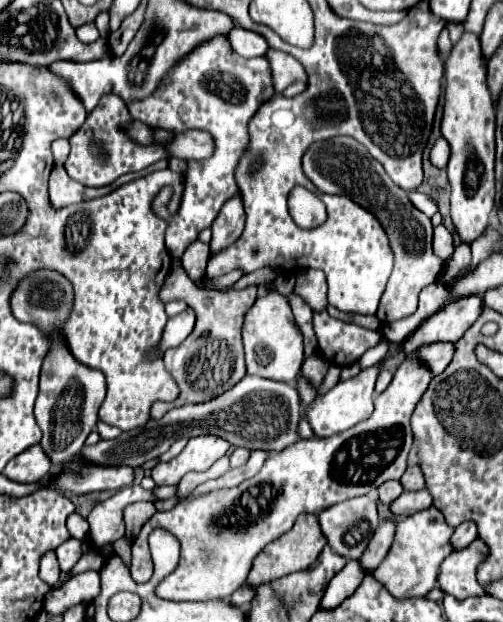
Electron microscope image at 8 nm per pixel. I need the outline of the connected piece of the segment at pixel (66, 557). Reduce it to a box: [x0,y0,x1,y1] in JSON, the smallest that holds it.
[56,537,82,571]

